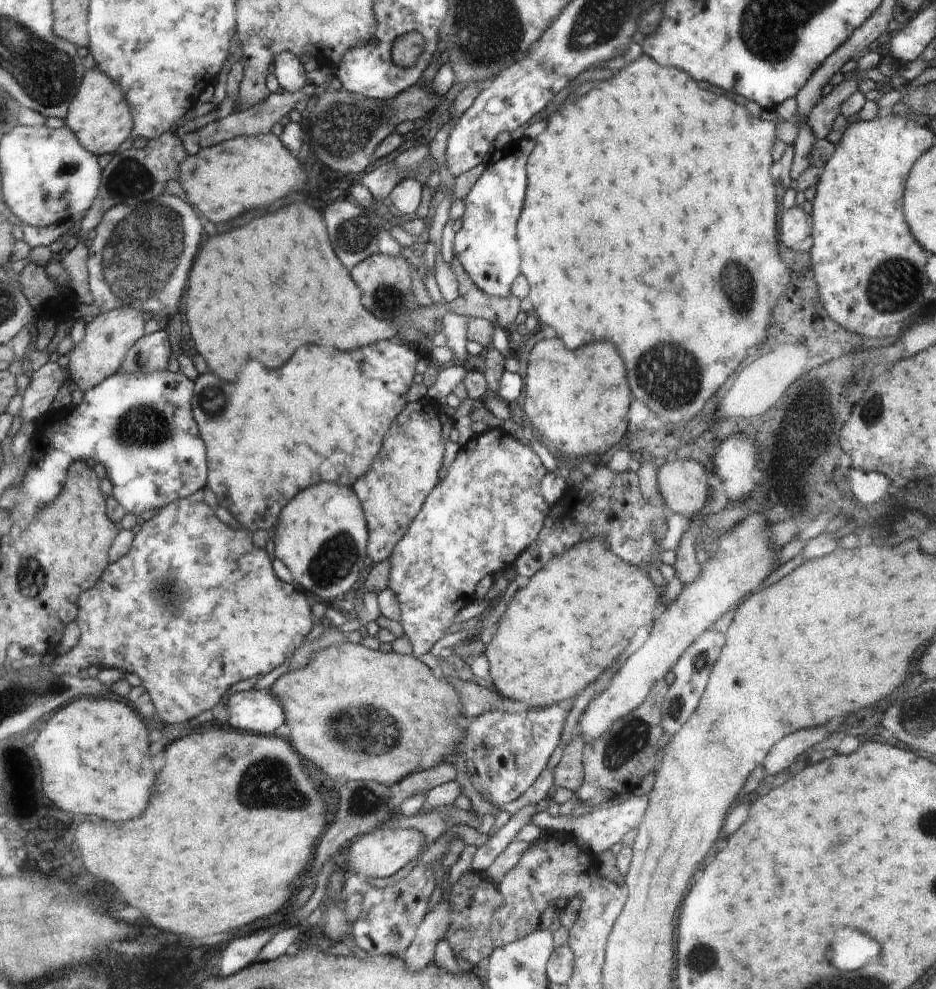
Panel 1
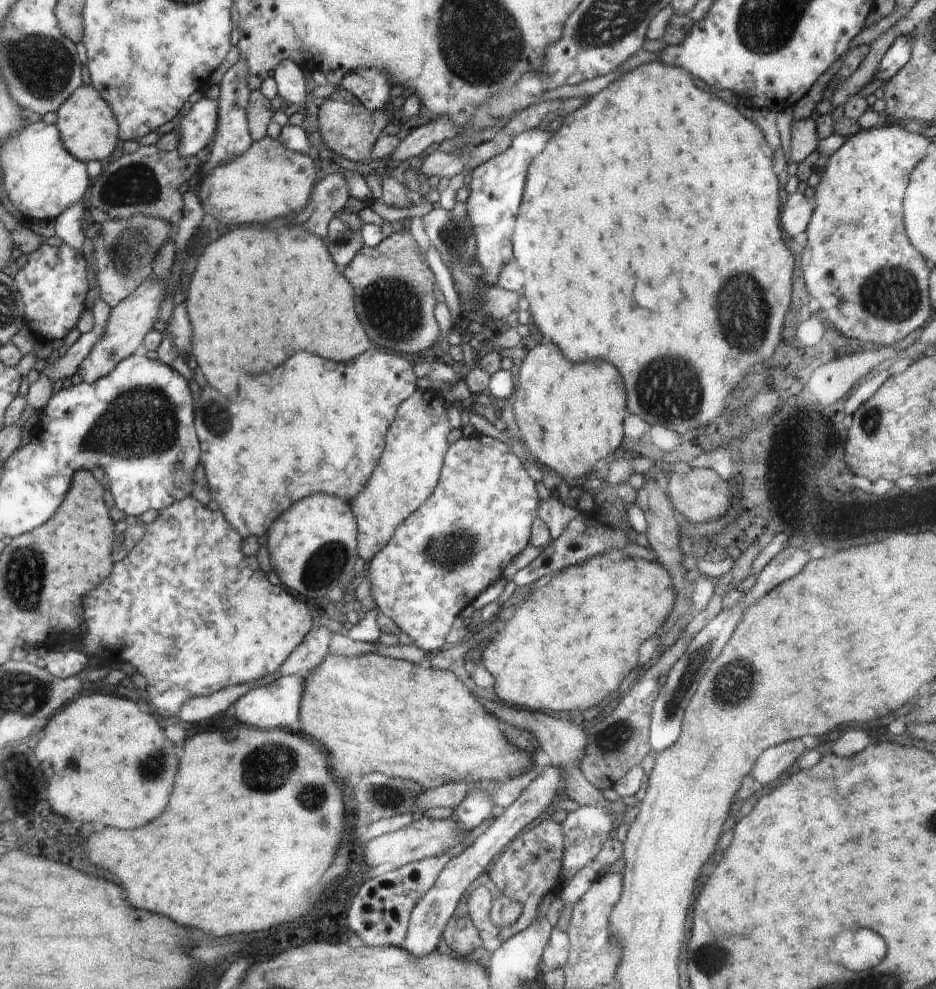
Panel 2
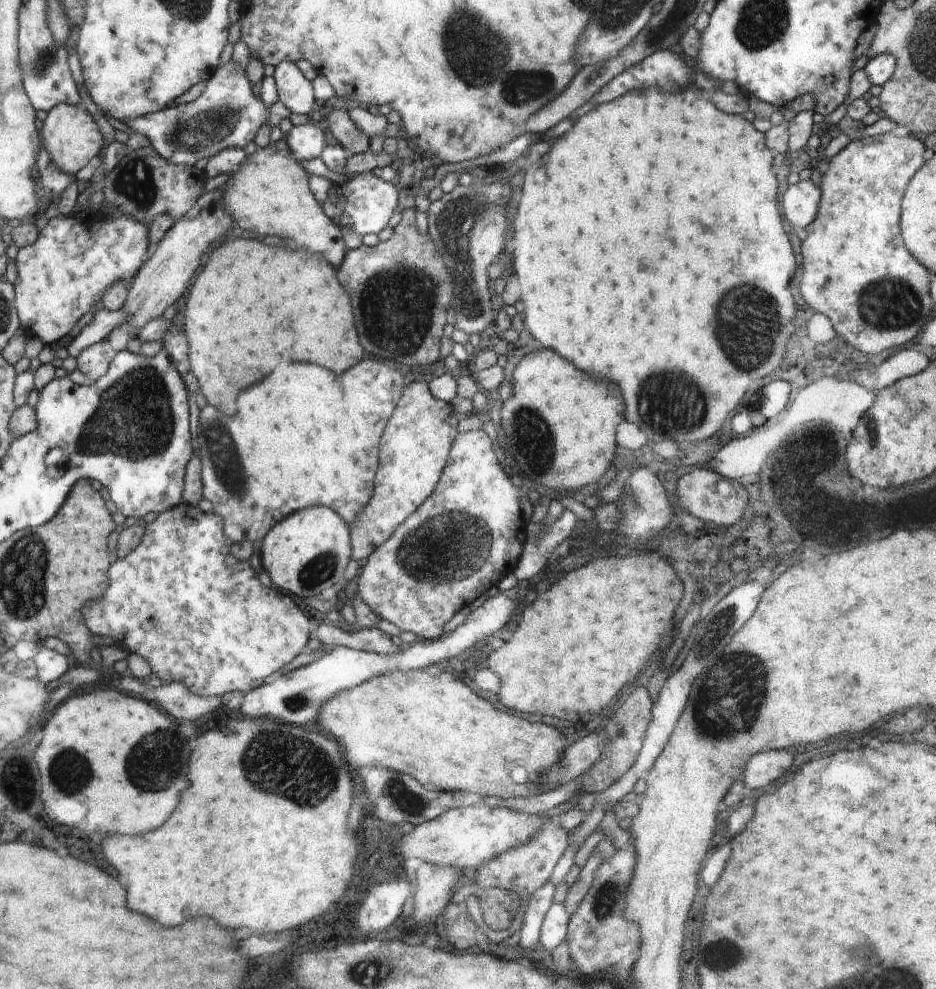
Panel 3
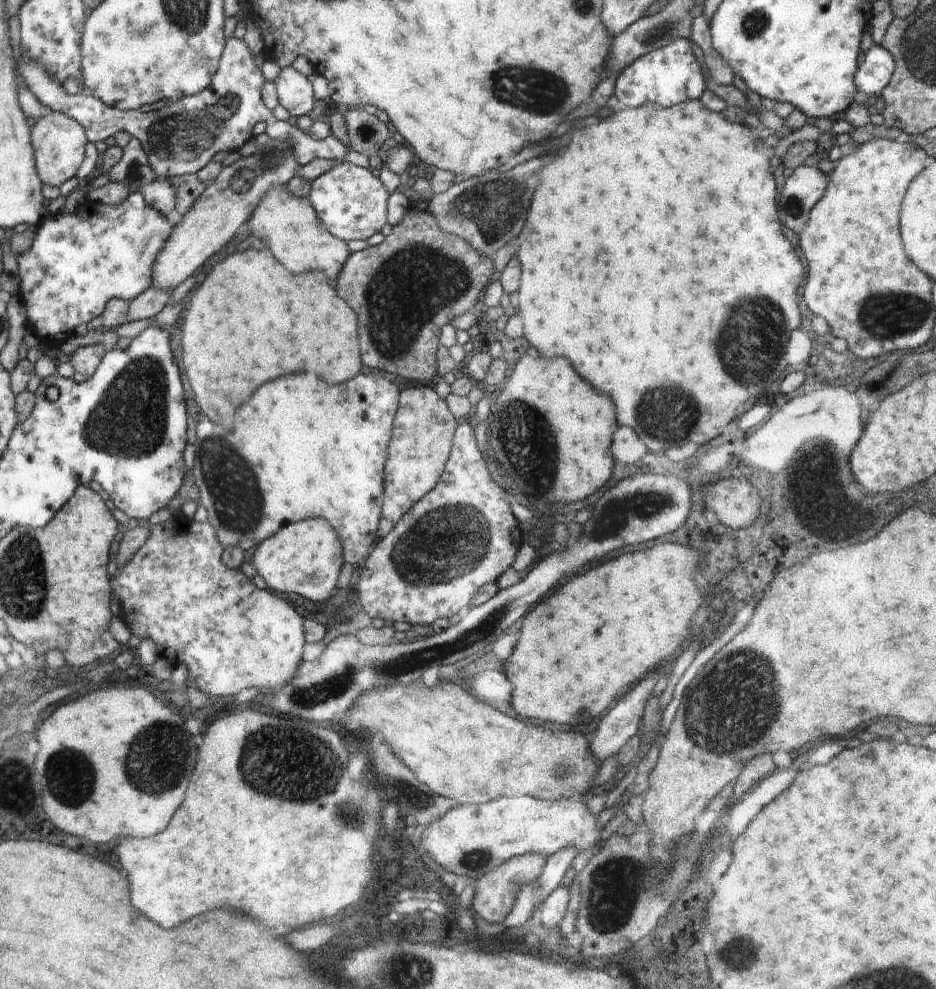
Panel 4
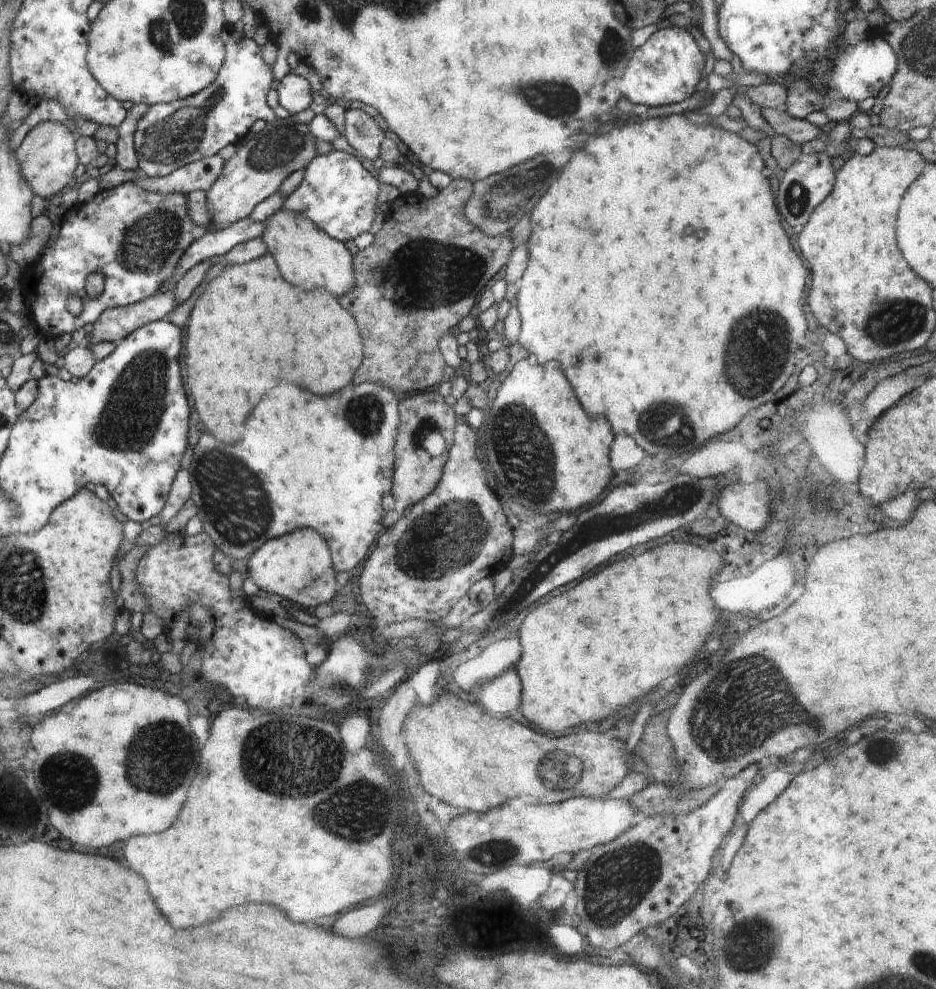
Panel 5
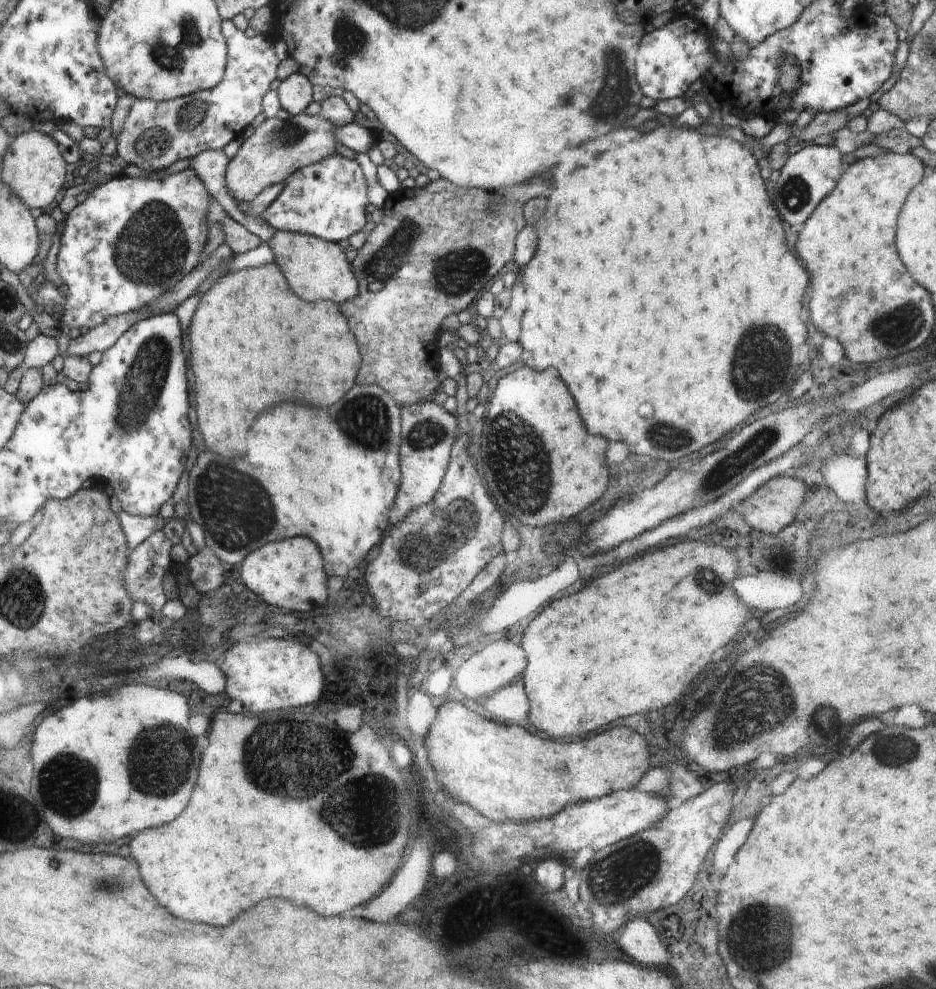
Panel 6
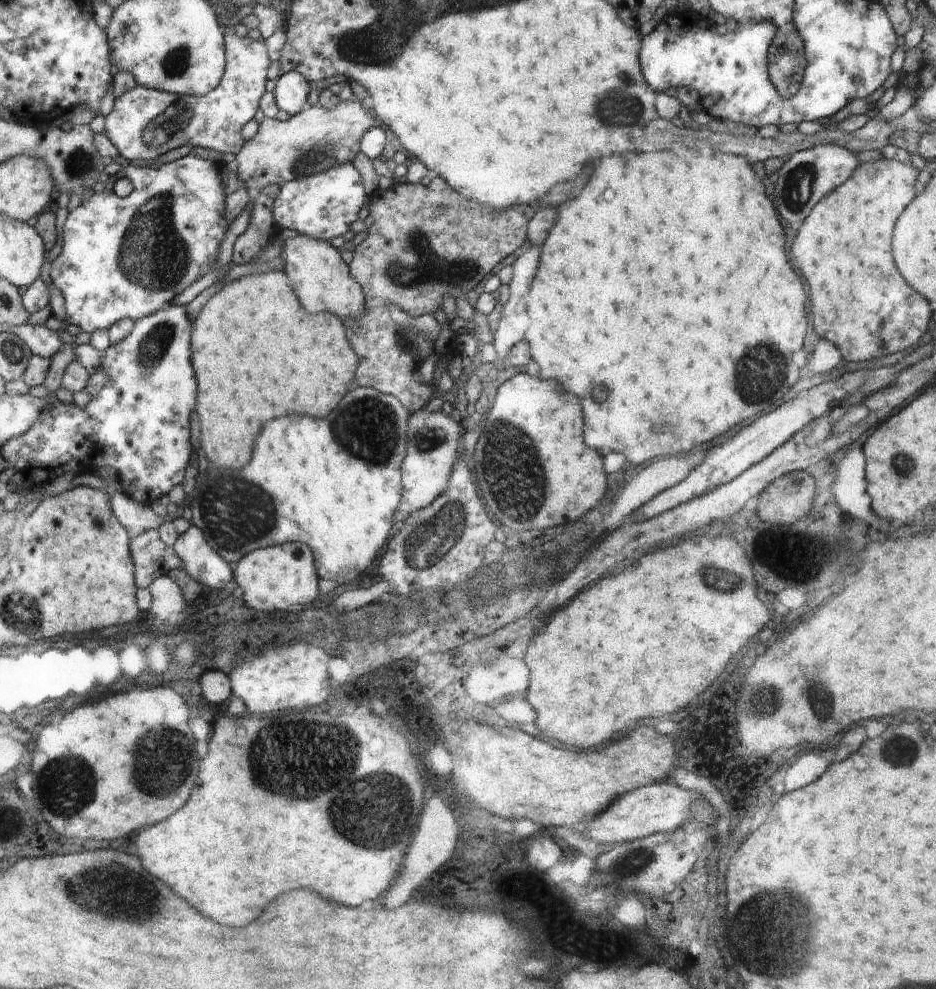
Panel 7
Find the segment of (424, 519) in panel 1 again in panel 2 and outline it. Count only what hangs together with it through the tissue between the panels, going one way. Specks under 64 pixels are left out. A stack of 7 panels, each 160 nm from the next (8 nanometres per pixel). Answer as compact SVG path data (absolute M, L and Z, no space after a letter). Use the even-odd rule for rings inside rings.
M490 434L458 438L446 455L442 484L437 485L438 492L429 496L426 504L421 504L422 512L413 512L410 520L404 520L402 528L398 528L398 536L389 540L390 548L386 548L378 560L371 560L368 575L379 612L393 620L406 636L410 636L414 646L429 655L444 646L456 616L472 605L486 586L500 579L510 560L528 546L530 526L538 514L540 502L534 480L510 452L506 441L500 442L498 434L494 438L490 438Z

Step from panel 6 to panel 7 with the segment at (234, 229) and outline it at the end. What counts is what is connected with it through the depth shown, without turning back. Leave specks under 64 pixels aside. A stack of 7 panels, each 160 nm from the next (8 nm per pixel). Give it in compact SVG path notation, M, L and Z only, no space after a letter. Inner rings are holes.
M268 184L251 200L251 223L234 244L234 265L254 262L270 243L282 239L283 231L275 224L273 214L274 202L278 198L280 187L280 184Z

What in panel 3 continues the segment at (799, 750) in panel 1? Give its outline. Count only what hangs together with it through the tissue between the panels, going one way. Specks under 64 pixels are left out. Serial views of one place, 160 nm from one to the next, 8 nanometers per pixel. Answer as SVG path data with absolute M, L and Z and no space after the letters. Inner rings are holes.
M772 750L772 752L760 752L750 758L744 771L743 783L746 790L764 788L774 780L780 780L780 776L792 766L794 759L786 750Z

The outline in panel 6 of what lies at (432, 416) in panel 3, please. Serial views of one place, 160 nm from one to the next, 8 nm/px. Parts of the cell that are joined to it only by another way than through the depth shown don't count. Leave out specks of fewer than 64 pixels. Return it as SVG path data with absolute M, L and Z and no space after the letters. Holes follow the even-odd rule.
M424 400L418 404L410 404L402 408L402 444L400 444L400 468L402 482L398 486L390 522L396 526L416 508L430 504L436 496L438 488L444 483L452 459L453 444L458 442L462 434L462 420L456 414L446 412L433 400Z

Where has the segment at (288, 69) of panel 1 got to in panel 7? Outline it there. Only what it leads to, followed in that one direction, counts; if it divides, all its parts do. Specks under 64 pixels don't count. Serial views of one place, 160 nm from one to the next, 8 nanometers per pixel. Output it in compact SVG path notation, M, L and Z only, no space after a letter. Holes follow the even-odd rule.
M295 71L284 73L275 84L273 94L279 110L296 115L304 109L311 87L302 74Z

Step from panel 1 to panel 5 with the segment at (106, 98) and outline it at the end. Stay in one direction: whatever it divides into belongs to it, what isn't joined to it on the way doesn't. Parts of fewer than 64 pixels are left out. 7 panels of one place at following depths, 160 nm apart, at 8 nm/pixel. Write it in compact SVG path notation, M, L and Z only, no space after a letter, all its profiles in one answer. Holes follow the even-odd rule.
M46 121L31 129L15 152L21 164L22 174L26 176L33 191L45 201L60 192L74 176L79 159L76 158L74 142L74 134L64 128L62 123Z

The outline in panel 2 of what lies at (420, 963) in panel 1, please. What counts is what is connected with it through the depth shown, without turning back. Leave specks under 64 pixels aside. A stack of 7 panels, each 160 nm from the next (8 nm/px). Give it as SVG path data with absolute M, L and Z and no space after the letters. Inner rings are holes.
M550 762L543 766L542 772L526 786L524 792L510 806L505 808L500 816L496 817L490 827L476 838L473 845L468 846L464 852L457 857L452 857L445 865L444 870L438 875L436 882L429 891L414 905L409 918L409 927L406 938L403 940L403 948L416 958L428 956L431 952L443 949L443 930L450 920L452 914L460 902L462 896L468 893L468 886L486 870L496 854L502 854L508 846L530 822L546 810L554 796L563 791L563 777L565 770L552 766Z

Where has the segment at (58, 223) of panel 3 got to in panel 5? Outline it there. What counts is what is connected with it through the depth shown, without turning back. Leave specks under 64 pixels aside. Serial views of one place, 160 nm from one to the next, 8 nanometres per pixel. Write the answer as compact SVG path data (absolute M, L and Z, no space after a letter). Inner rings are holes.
M127 181L111 189L101 189L90 202L77 202L67 209L60 223L61 228L60 232L58 232L58 238L54 241L50 240L48 244L46 244L46 248L44 248L38 262L28 266L28 270L24 272L24 274L26 274L26 280L28 280L28 282L26 282L26 284L28 284L28 292L30 292L30 294L26 296L26 300L34 300L34 302L32 302L32 310L30 313L31 320L29 323L39 333L44 332L44 334L50 334L50 336L54 336L54 338L56 338L56 336L61 337L66 333L72 334L72 332L78 330L80 326L96 322L96 320L99 319L98 314L102 314L107 308L131 305L157 294L157 288L161 287L161 284L165 283L165 280L169 279L173 275L173 272L177 270L177 264L184 258L185 252L192 246L192 242L194 241L192 237L192 227L195 224L193 223L193 219L189 216L189 202L185 199L185 195L178 193L169 195L151 193L146 189L140 188L136 183L131 181ZM94 272L100 272L100 274L104 276L104 290L98 298L92 299L88 297L84 286L86 280L88 280L88 276L94 274ZM68 296L78 296L78 298L80 298L80 302L82 302L82 311L80 314L74 315L66 309L66 298L68 298Z

